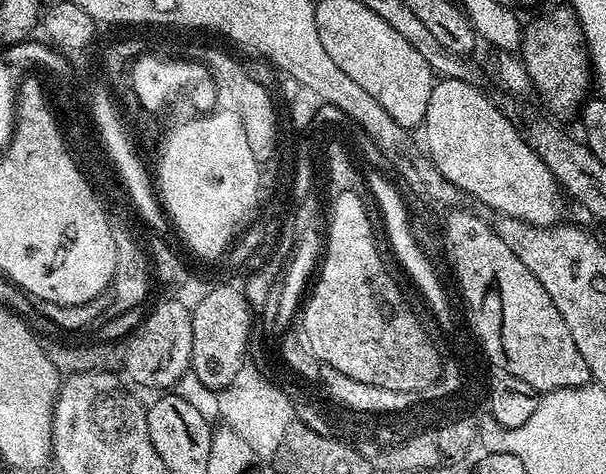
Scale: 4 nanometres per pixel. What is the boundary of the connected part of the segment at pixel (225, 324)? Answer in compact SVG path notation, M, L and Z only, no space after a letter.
M214 286L191 313L191 373L219 392L232 382L246 362L251 309L238 286Z

